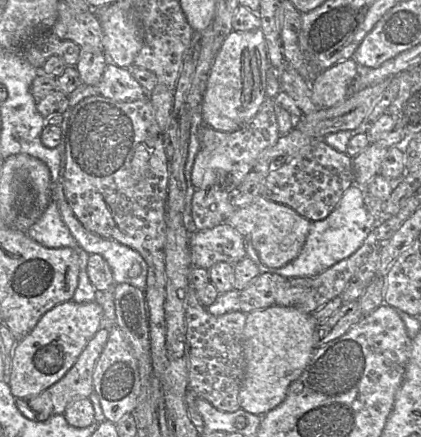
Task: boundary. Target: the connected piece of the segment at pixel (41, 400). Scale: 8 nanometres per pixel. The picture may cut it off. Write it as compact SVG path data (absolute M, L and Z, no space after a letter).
M100 328L87 343L74 365L59 381L38 395L33 396L27 400L29 407L34 410L34 412L49 413L53 416L63 414L67 406L75 399L88 398L89 395L93 393L93 371L96 362L107 342L108 336L108 329Z

